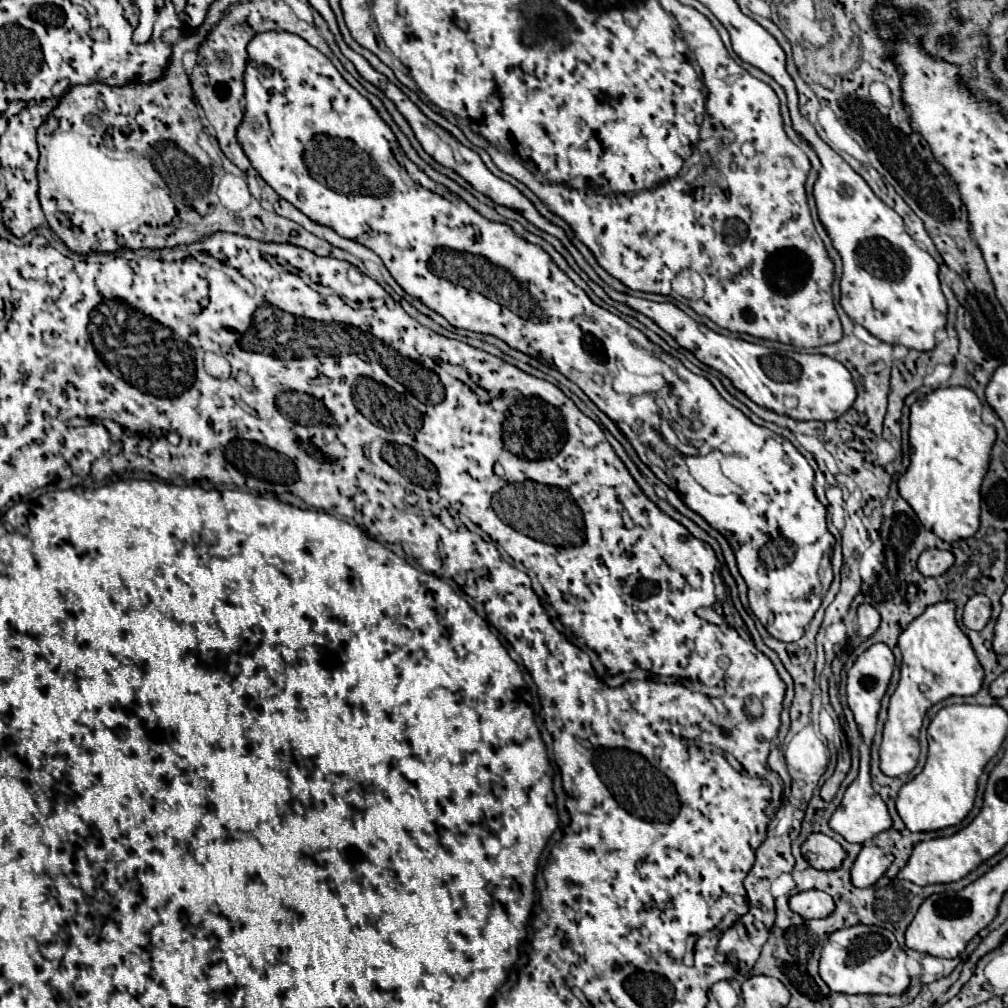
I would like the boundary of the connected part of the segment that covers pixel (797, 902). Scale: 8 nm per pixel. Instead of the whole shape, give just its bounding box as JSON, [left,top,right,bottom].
[790,889,834,919]

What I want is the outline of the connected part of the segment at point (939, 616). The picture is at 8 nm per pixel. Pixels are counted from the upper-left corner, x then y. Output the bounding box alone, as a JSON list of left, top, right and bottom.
[880,601,984,777]

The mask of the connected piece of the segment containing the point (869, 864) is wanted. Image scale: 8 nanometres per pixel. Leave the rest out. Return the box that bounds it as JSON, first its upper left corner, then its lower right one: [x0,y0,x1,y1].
[850,843,892,887]

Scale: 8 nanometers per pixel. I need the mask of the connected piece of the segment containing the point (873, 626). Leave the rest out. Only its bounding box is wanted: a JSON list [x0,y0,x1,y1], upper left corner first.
[858,603,880,641]

